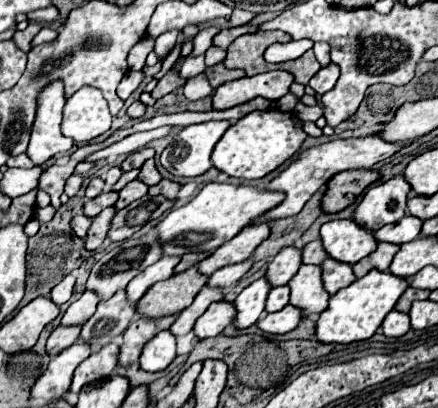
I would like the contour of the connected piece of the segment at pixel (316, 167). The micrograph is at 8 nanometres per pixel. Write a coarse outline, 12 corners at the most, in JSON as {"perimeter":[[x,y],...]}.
{"perimeter":[[378,136],[300,154],[266,190],[284,200],[252,220],[294,216],[328,178],[368,170],[400,150]]}

